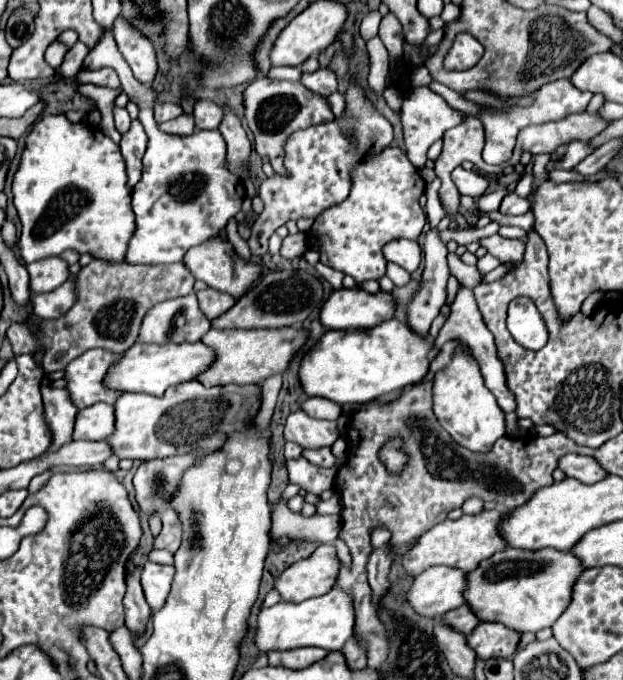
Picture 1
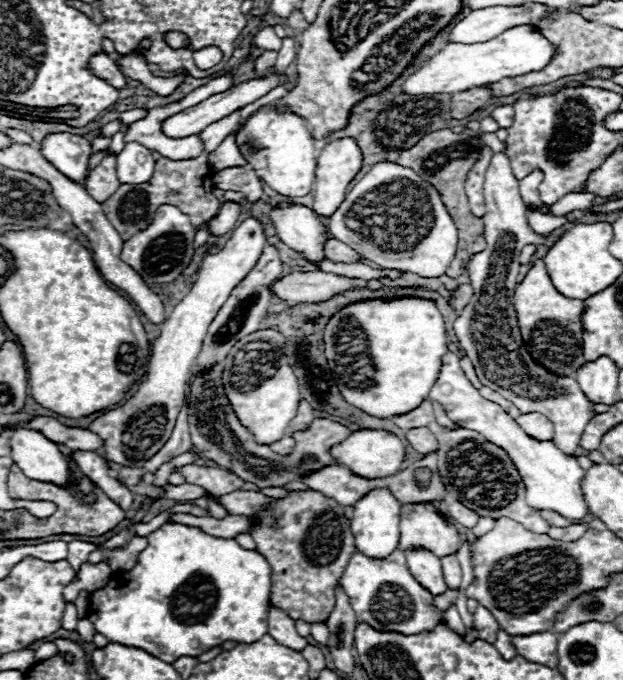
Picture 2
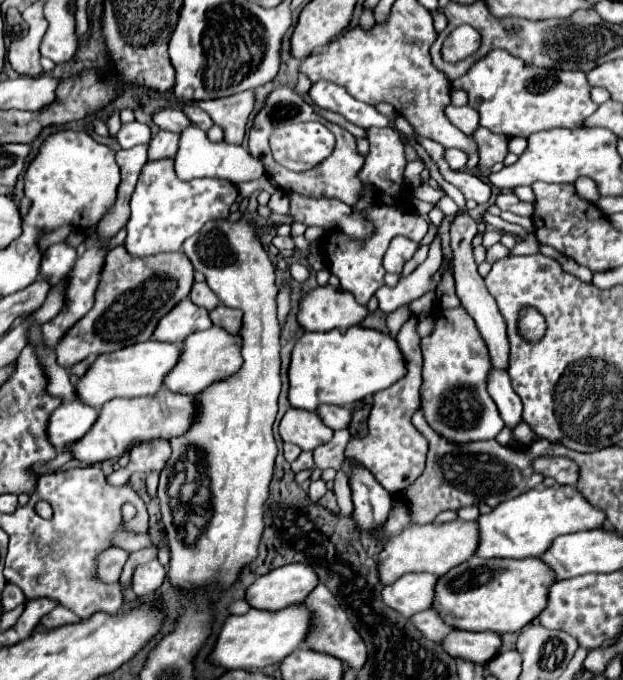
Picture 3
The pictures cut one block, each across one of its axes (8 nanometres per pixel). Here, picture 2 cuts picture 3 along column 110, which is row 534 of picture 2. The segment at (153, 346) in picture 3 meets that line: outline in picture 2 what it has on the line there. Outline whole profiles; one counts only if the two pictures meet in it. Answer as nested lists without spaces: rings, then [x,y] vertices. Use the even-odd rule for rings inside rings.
[[[372,490],[354,504],[352,534],[356,550],[372,558],[386,558],[398,548],[400,540],[400,502],[388,490]]]

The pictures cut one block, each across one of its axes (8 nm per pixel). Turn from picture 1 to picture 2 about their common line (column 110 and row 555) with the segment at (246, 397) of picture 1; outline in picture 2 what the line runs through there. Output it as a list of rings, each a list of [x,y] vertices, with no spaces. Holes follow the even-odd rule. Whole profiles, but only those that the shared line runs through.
[[[406,504],[400,510],[398,550],[408,548],[426,548],[444,558],[460,548],[460,536],[432,504]]]

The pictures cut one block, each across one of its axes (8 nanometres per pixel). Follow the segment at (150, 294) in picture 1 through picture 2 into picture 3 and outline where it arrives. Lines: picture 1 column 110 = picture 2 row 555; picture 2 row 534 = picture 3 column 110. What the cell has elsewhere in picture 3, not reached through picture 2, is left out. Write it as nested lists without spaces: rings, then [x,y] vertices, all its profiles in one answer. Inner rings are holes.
[[[124,246],[110,250],[104,258],[100,282],[92,310],[64,332],[56,346],[58,364],[70,368],[86,358],[108,354],[136,342],[150,340],[160,316],[168,314],[182,298],[186,298],[194,284],[194,268],[184,252],[166,252],[160,256],[134,258]]]

